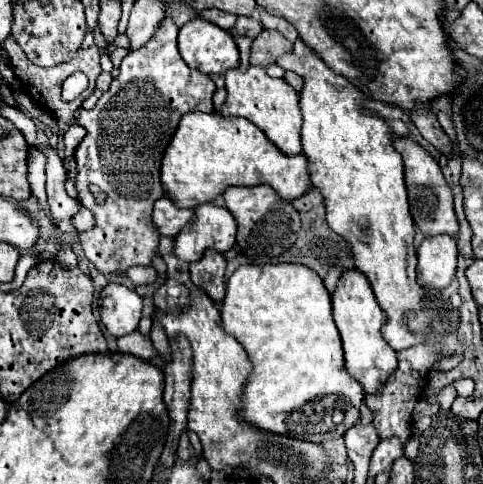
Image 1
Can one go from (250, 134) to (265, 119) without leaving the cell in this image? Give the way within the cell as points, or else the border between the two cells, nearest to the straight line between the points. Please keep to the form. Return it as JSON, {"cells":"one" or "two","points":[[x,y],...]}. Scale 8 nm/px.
{"cells":"two","points":[[220,112],[226,117],[241,117],[250,120],[285,154],[295,155],[300,154],[302,151]]}

